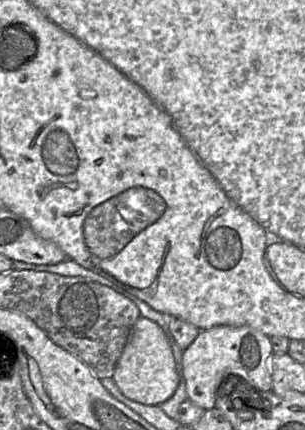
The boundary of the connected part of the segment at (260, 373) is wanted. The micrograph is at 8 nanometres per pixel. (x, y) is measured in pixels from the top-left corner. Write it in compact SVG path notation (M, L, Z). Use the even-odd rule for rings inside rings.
M215 326L200 330L199 335L182 355L187 400L205 411L210 410L215 407L217 388L224 385L232 398L265 401L259 392L272 390L272 354L270 338L250 326ZM248 392L252 392L251 396Z

